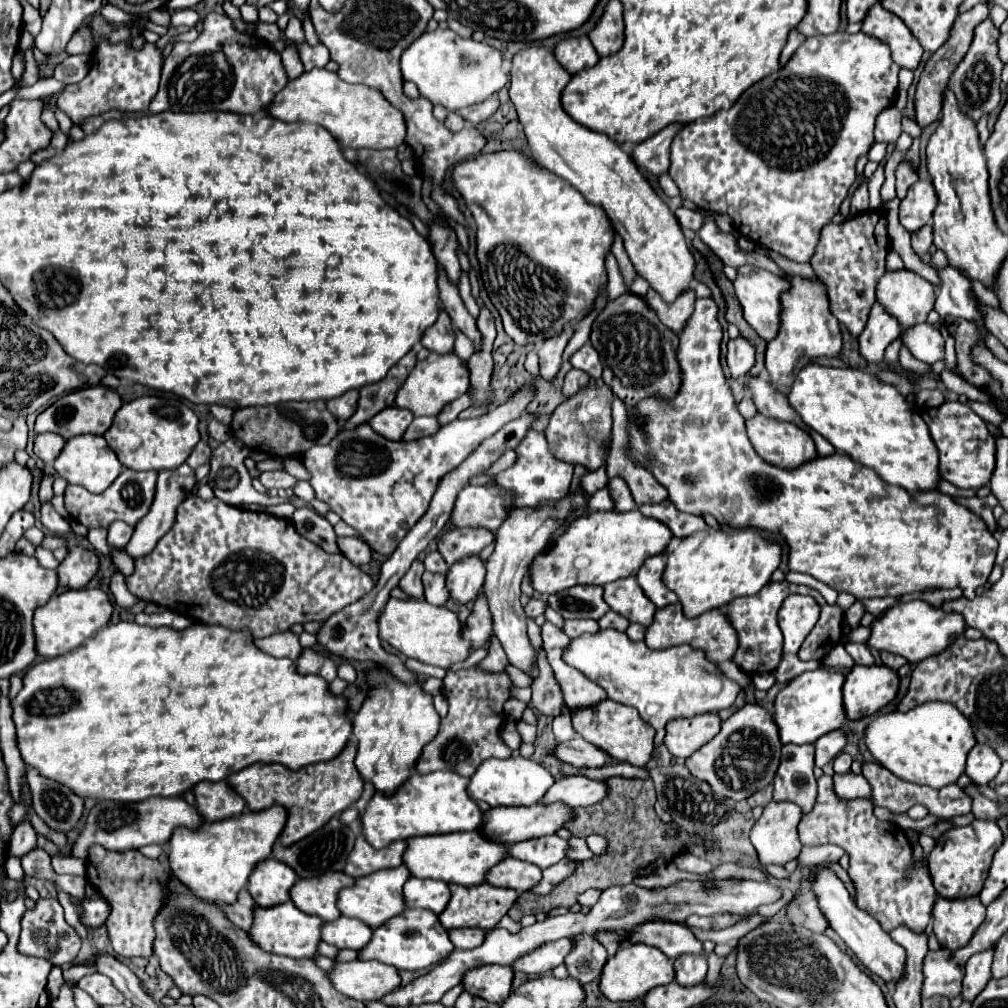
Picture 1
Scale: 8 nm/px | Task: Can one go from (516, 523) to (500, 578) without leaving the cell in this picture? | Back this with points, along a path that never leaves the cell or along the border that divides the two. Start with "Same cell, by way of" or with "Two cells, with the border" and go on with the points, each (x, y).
Same cell, by way of (516, 545)

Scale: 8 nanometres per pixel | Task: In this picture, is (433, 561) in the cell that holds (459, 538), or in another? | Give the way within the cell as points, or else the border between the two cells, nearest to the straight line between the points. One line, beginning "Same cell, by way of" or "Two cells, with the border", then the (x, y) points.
Two cells, with the border (435, 546), (437, 550), (441, 553), (441, 556), (444, 558), (444, 561), (446, 561), (446, 563), (448, 563), (448, 565), (451, 566)

